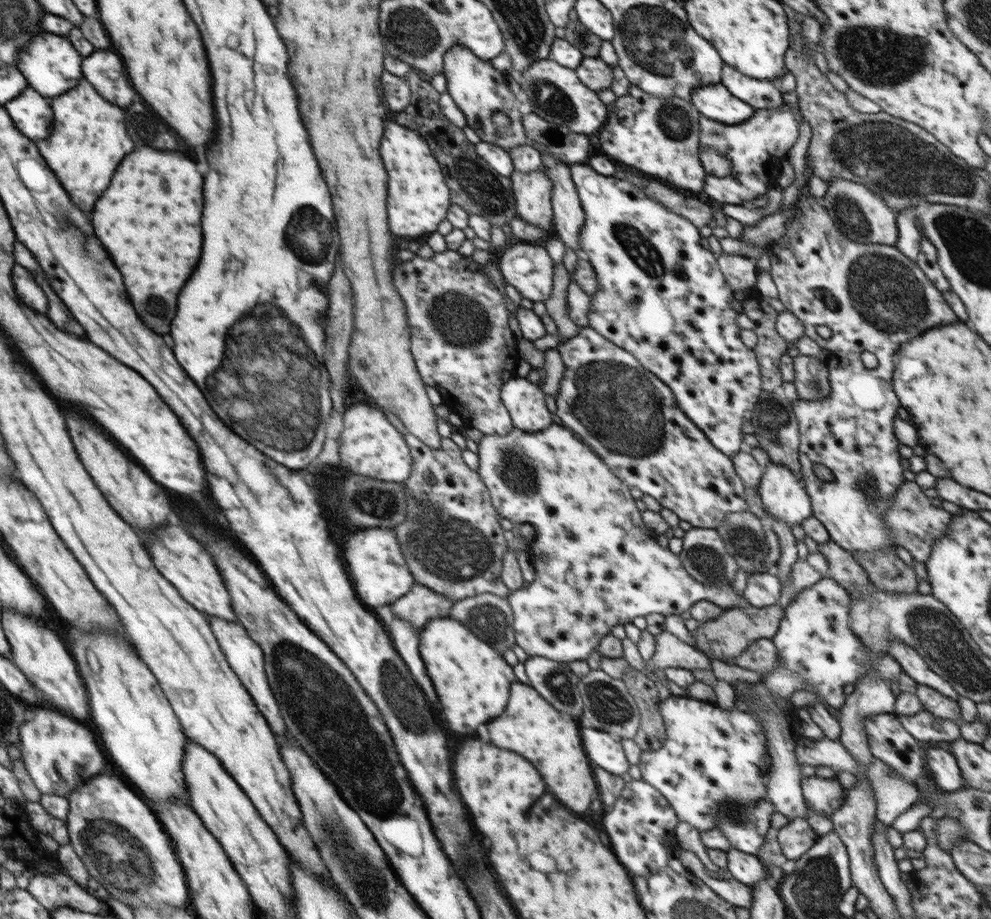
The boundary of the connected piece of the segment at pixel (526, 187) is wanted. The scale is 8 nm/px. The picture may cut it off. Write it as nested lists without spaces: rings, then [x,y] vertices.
[[[543,167],[534,172],[514,170],[510,176],[518,218],[549,230],[553,226],[551,182]]]

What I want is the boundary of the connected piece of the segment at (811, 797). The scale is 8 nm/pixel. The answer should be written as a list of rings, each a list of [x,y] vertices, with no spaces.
[[[811,776],[802,779],[801,787],[808,808],[831,818],[831,814],[842,806],[844,788],[832,778]]]

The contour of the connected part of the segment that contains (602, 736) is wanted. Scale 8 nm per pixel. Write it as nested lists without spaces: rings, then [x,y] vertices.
[[[584,727],[582,742],[586,756],[594,762],[592,765],[598,765],[616,776],[628,772],[629,763],[620,738],[600,729]]]

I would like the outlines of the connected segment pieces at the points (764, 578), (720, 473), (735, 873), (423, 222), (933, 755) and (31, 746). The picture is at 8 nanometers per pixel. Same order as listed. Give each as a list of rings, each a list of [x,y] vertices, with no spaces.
[[[754,573],[749,575],[743,592],[745,602],[755,608],[765,608],[779,603],[781,583],[775,573]]]
[[[589,326],[581,327],[576,336],[560,344],[557,350],[565,368],[556,395],[556,406],[558,406],[556,416],[564,422],[564,426],[580,434],[584,444],[592,446],[600,454],[604,464],[608,464],[608,468],[624,484],[628,484],[630,488],[639,488],[643,494],[653,496],[663,508],[675,512],[678,518],[686,520],[693,527],[717,529],[728,513],[748,511],[744,494],[746,485],[737,475],[731,458],[706,438],[706,435],[677,405],[676,397],[670,392],[670,388],[664,382],[660,382],[652,372],[646,370],[633,354],[610,343],[610,340]]]
[[[731,848],[725,851],[727,854],[727,868],[730,874],[746,886],[755,886],[758,881],[768,877],[765,868],[757,857],[747,852],[742,852]]]
[[[388,122],[382,138],[382,160],[390,176],[388,184],[388,222],[390,230],[398,236],[420,236],[436,232],[438,224],[446,220],[450,206],[450,190],[444,174],[432,156],[426,140],[414,130]]]
[[[940,747],[928,748],[925,754],[927,770],[936,786],[943,792],[951,793],[963,786],[963,775],[956,757]]]
[[[28,704],[28,707],[30,718],[20,728],[18,747],[25,768],[41,794],[68,797],[86,780],[108,772],[106,758],[90,730],[54,710],[34,708],[34,704]]]

